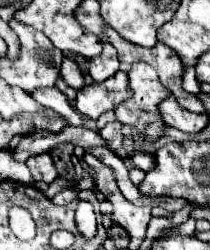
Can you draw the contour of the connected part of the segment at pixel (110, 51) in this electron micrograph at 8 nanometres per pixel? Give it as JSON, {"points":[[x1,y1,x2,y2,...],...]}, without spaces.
{"points":[[104,43,104,51,98,57,88,61,88,71,94,81,104,81,112,77,118,71,118,67,120,67,120,61,118,61,116,49,108,43]]}

